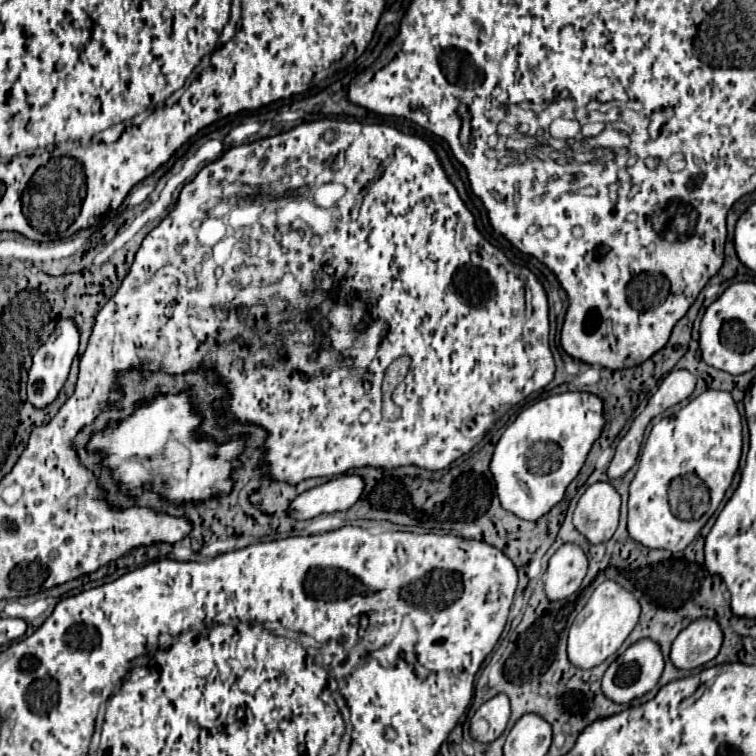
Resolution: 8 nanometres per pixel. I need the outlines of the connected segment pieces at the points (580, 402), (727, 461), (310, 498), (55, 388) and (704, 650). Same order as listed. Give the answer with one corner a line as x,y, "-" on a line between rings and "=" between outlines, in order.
592,393
552,395
524,409
496,443
490,463
502,507
528,521
548,513
576,479
602,427
602,401
=
708,389
672,417
664,417
662,421
658,421
646,439
638,471
630,483
630,499
628,499
630,537
652,549
670,549
670,551
686,549
692,543
692,539
700,533
704,523
718,509
720,501
724,499
732,475
738,469
738,461
742,455
742,440
742,419
728,391
=
340,475
310,491
298,495
288,513
294,519
312,519
322,513
336,513
350,509
364,491
364,479
360,475
=
62,317
56,323
56,327
54,327
52,335
48,337
48,341
34,353
32,367
28,371
28,401
34,407
46,407
48,403
52,403
56,399
58,391
62,389
62,385
68,377
72,359
78,353
78,341
80,341
80,333
78,333
76,321
72,317
=
708,617
694,619
674,639
670,659
678,669
694,669
714,659
722,647
722,627

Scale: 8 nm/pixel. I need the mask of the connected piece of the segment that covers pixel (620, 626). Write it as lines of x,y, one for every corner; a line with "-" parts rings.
612,579
600,583
570,627
570,633
568,633
570,661
574,665
578,665
580,669
590,669
590,667
602,663
612,653
616,653
620,649
620,645
626,641
626,637
630,635
630,631
634,629
634,625
638,623
640,611
642,611
640,601
632,591
620,587

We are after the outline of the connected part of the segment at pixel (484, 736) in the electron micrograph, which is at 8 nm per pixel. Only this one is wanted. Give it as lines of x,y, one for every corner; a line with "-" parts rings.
498,693
486,701
470,721
470,735
480,743
490,743
502,735
510,719
510,699

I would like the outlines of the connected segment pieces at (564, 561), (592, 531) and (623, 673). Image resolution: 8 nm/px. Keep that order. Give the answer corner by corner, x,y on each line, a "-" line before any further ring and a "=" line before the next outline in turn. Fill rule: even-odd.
564,543
548,563
544,589
550,601
566,599
578,591
588,571
588,557
576,543
=
604,481
592,483
580,497
574,511
576,529
590,541
608,541
620,521
620,495
=
648,637
640,639
610,663
602,679
602,691
616,703
628,703
636,697
646,695
658,683
662,669
664,669
664,655
660,645

